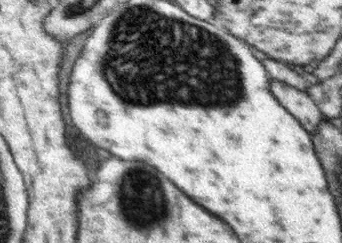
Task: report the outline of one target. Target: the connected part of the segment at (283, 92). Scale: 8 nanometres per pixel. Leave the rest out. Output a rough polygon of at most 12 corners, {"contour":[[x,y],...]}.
{"contour":[[271,79],[269,87],[312,134],[324,120],[305,91]]}

